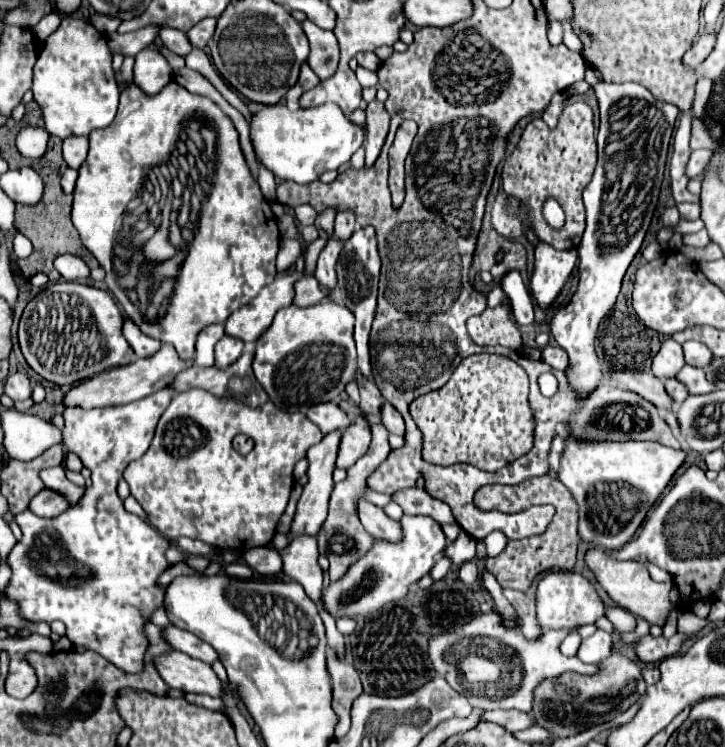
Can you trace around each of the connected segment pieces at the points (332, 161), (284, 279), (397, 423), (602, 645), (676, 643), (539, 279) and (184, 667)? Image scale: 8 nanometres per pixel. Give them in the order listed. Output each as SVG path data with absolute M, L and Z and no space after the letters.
M326 103L310 109L288 109L286 105L264 107L252 117L250 137L258 163L268 167L282 181L296 181L300 185L320 179L322 173L338 169L364 145L366 131L354 125L340 107Z
M294 269L280 273L274 279L274 283L270 283L260 291L260 295L256 295L256 299L236 309L226 319L226 333L242 339L244 343L254 343L270 327L276 311L292 305L294 285L302 277L304 277L304 271L298 273Z
M384 403L382 405L382 425L390 433L396 433L396 435L404 435L404 431L406 431L406 425L404 425L402 415L390 403Z
M598 629L592 637L584 639L578 651L578 657L584 663L600 663L604 661L608 655L612 655L612 647L614 647L614 635Z
M674 633L670 639L662 635L660 637L652 637L652 635L640 637L636 643L636 657L640 663L658 663L666 657L678 655L680 647L692 637L694 635L686 635L686 633Z
M544 241L536 245L530 290L542 309L548 308L556 299L576 267L576 259L576 251L558 251Z
M172 651L154 659L154 663L162 679L172 689L180 689L184 693L206 693L210 697L222 695L224 683L204 661L192 659L180 651Z

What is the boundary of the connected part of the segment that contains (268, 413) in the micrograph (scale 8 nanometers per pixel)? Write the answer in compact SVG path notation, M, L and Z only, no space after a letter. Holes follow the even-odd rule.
M188 389L188 391L184 391L184 393L178 393L174 399L172 399L172 403L168 405L168 409L162 413L162 417L160 417L160 421L158 421L158 427L156 427L156 435L154 435L154 439L152 439L152 445L150 445L150 449L140 457L140 459L136 459L136 461L132 461L130 463L130 467L124 471L124 479L126 479L126 483L130 485L130 493L136 497L136 501L142 505L142 509L146 511L146 515L148 515L148 523L152 525L152 527L156 527L164 537L168 537L170 541L176 541L178 537L192 537L192 539L200 539L200 537L204 537L204 539L200 539L200 541L204 541L204 543L208 543L208 545L214 545L214 547L218 547L218 549L228 549L228 551L240 551L240 549L254 549L254 547L264 547L264 545L268 545L270 541L272 541L272 537L276 535L276 525L278 525L278 521L280 521L280 517L282 517L282 513L284 513L284 509L286 509L286 505L288 505L288 499L290 499L290 491L292 491L292 487L294 487L294 475L292 475L292 471L294 471L294 465L300 461L300 459L304 459L306 457L306 451L312 447L312 445L316 445L320 439L322 439L324 435L322 435L322 431L304 415L304 413L300 413L300 411L296 411L296 413L290 413L290 411L280 411L272 401L266 401L266 403L262 403L260 407L248 407L242 399L230 399L230 397L214 397L212 393L208 393L208 391L204 391L204 389ZM238 433L246 433L246 435L250 435L252 439L254 439L254 449L248 453L248 455L240 455L238 451L234 451L234 447L232 447L232 439L234 439L234 435L238 435Z

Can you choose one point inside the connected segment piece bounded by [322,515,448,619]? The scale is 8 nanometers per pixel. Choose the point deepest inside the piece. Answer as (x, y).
(386, 573)

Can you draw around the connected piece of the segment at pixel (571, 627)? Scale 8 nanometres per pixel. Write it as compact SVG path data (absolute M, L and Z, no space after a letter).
M552 571L544 575L538 581L536 587L536 619L542 631L550 629L568 629L568 631L578 631L582 625L596 623L600 617L604 617L606 607L596 593L594 585L580 573L574 571Z

